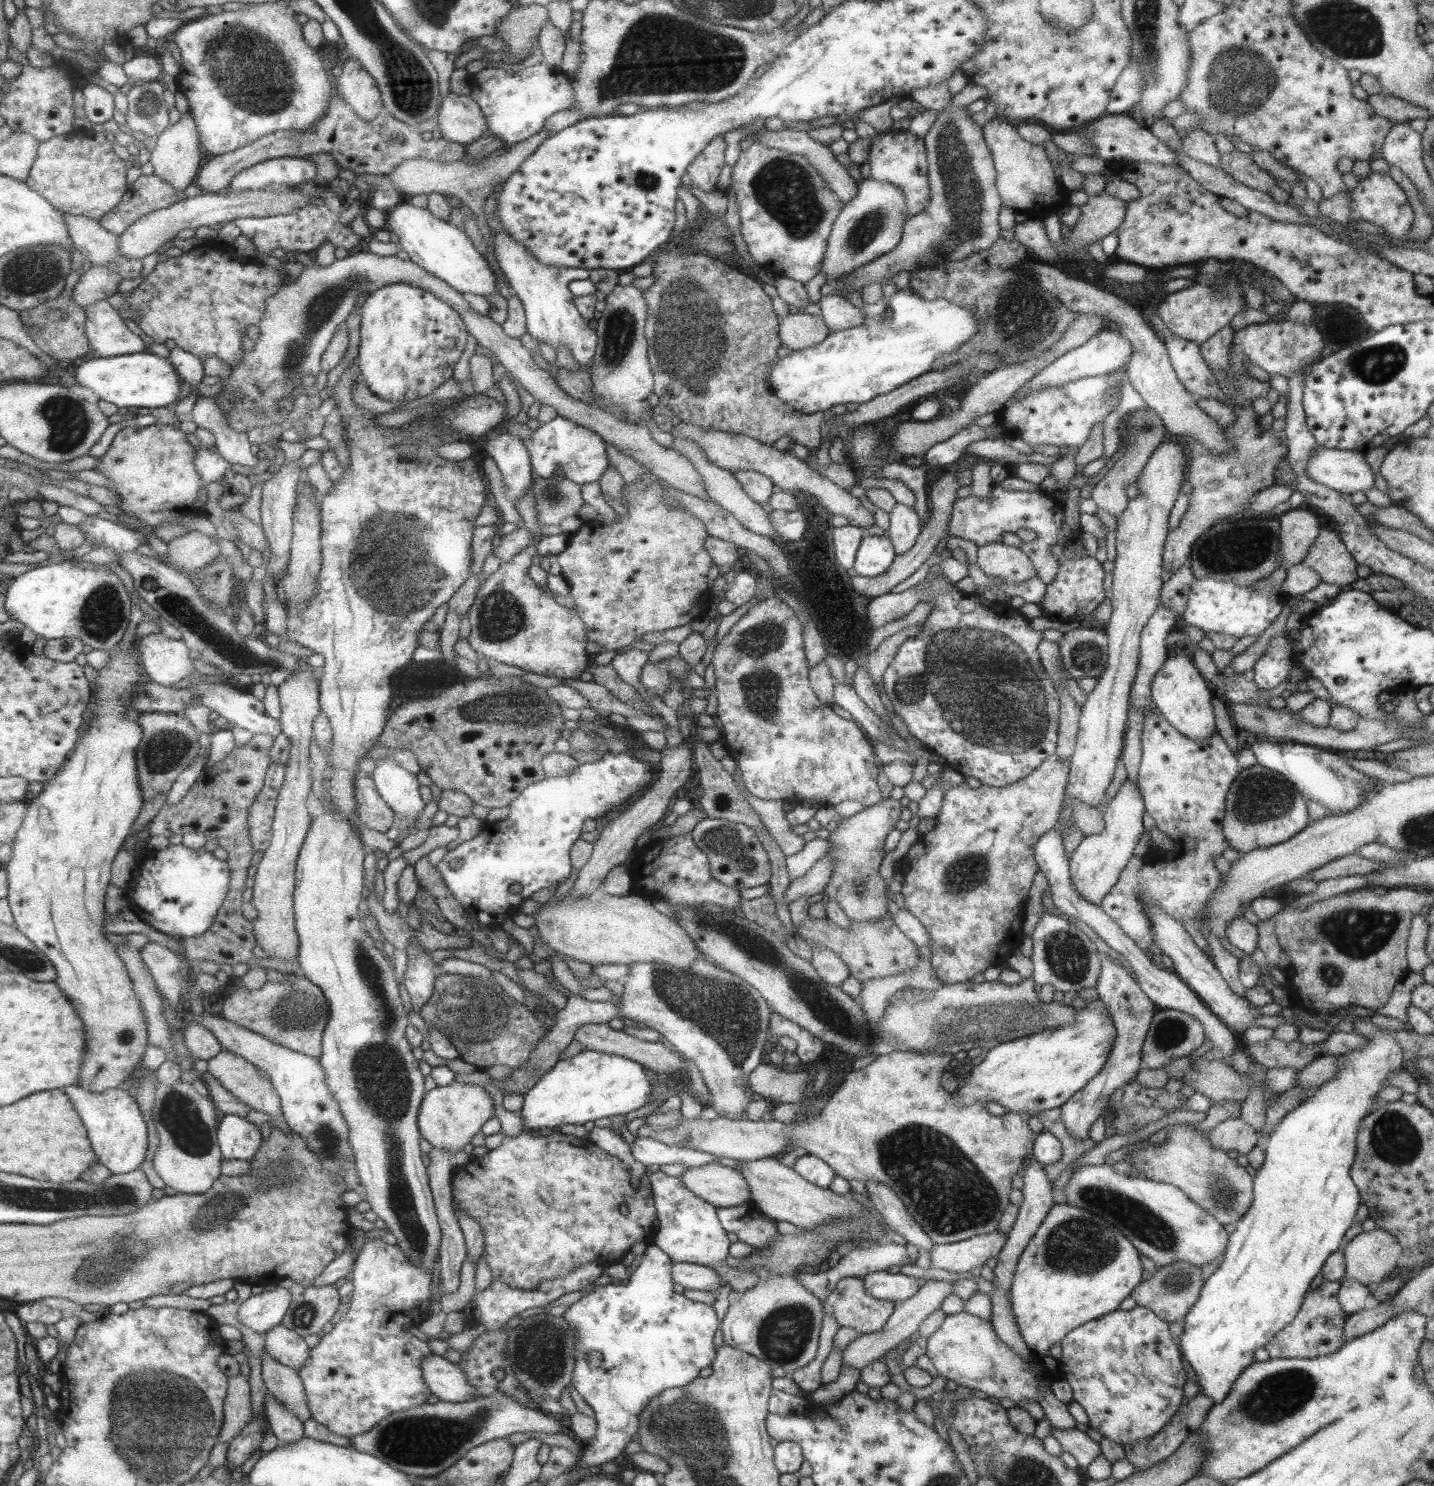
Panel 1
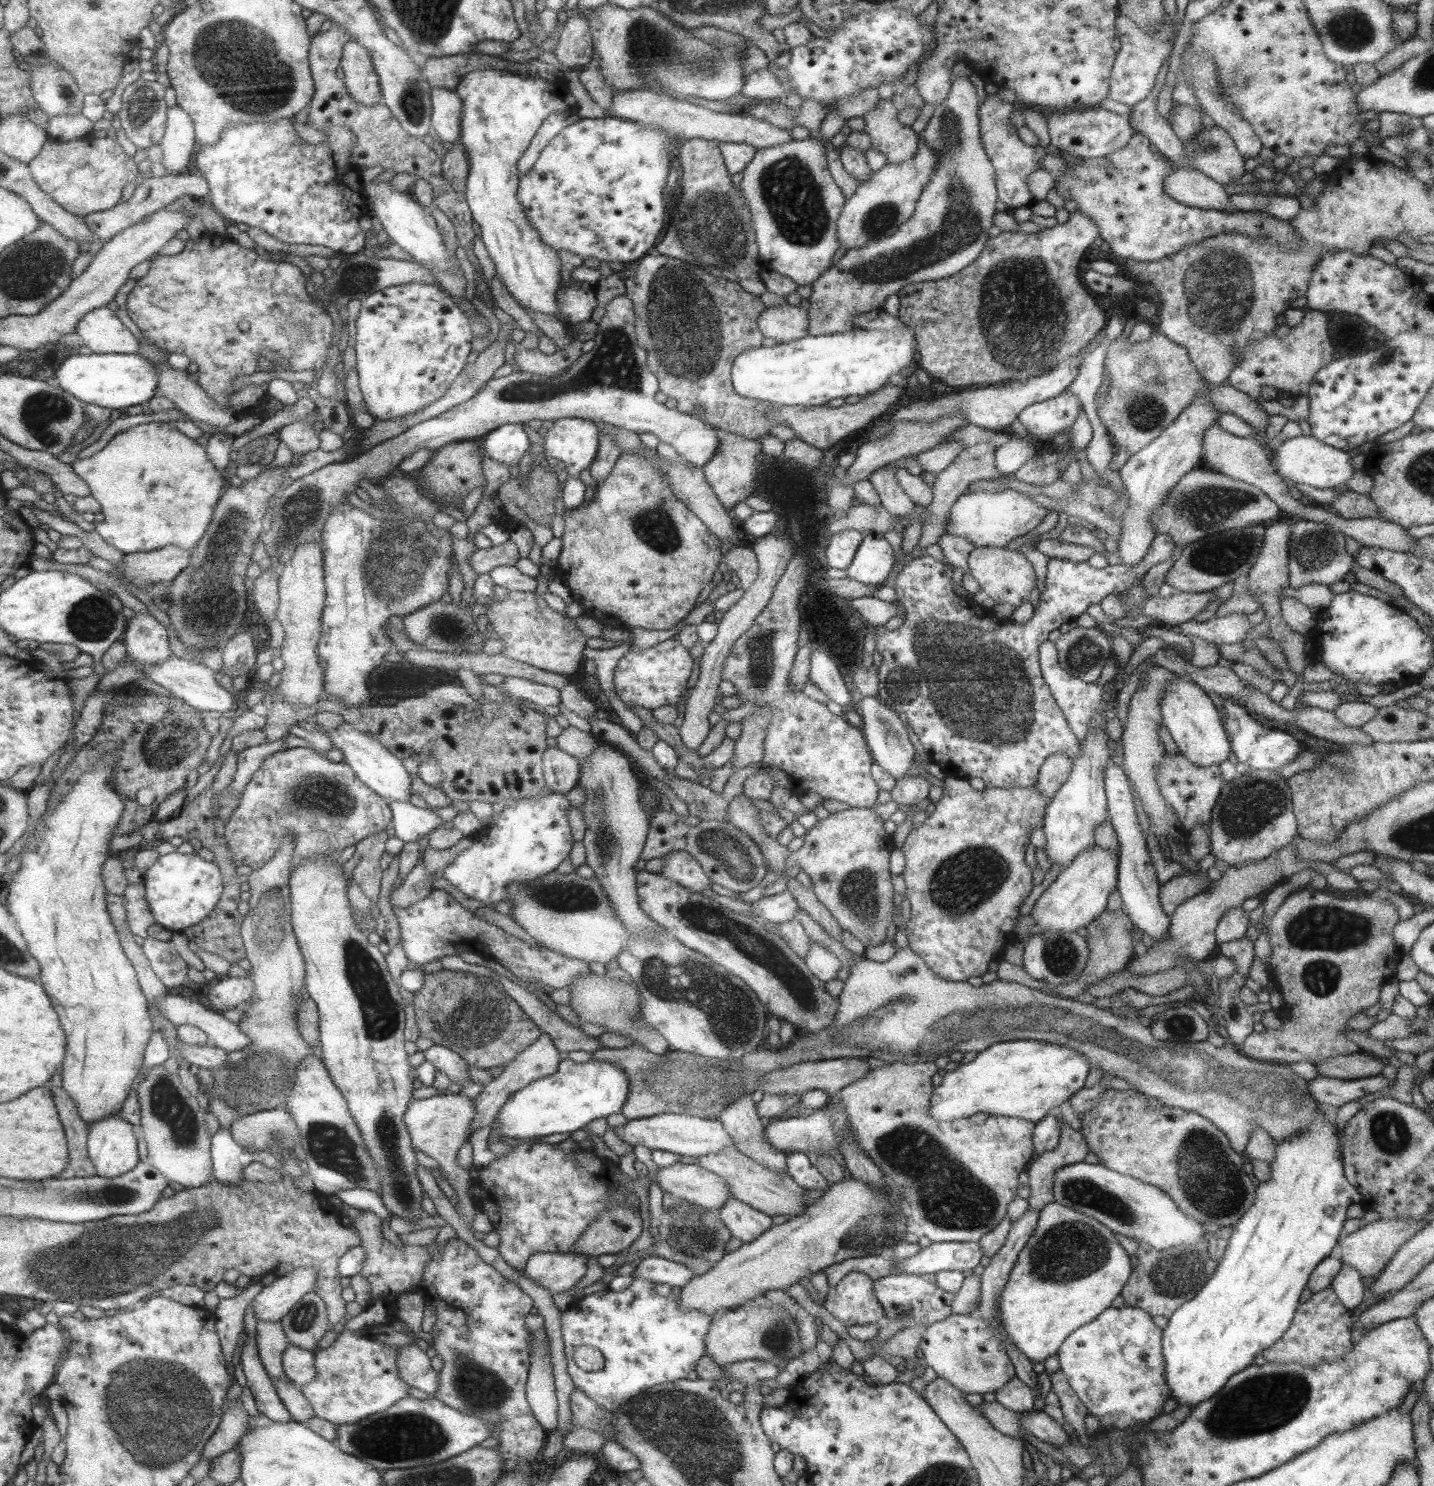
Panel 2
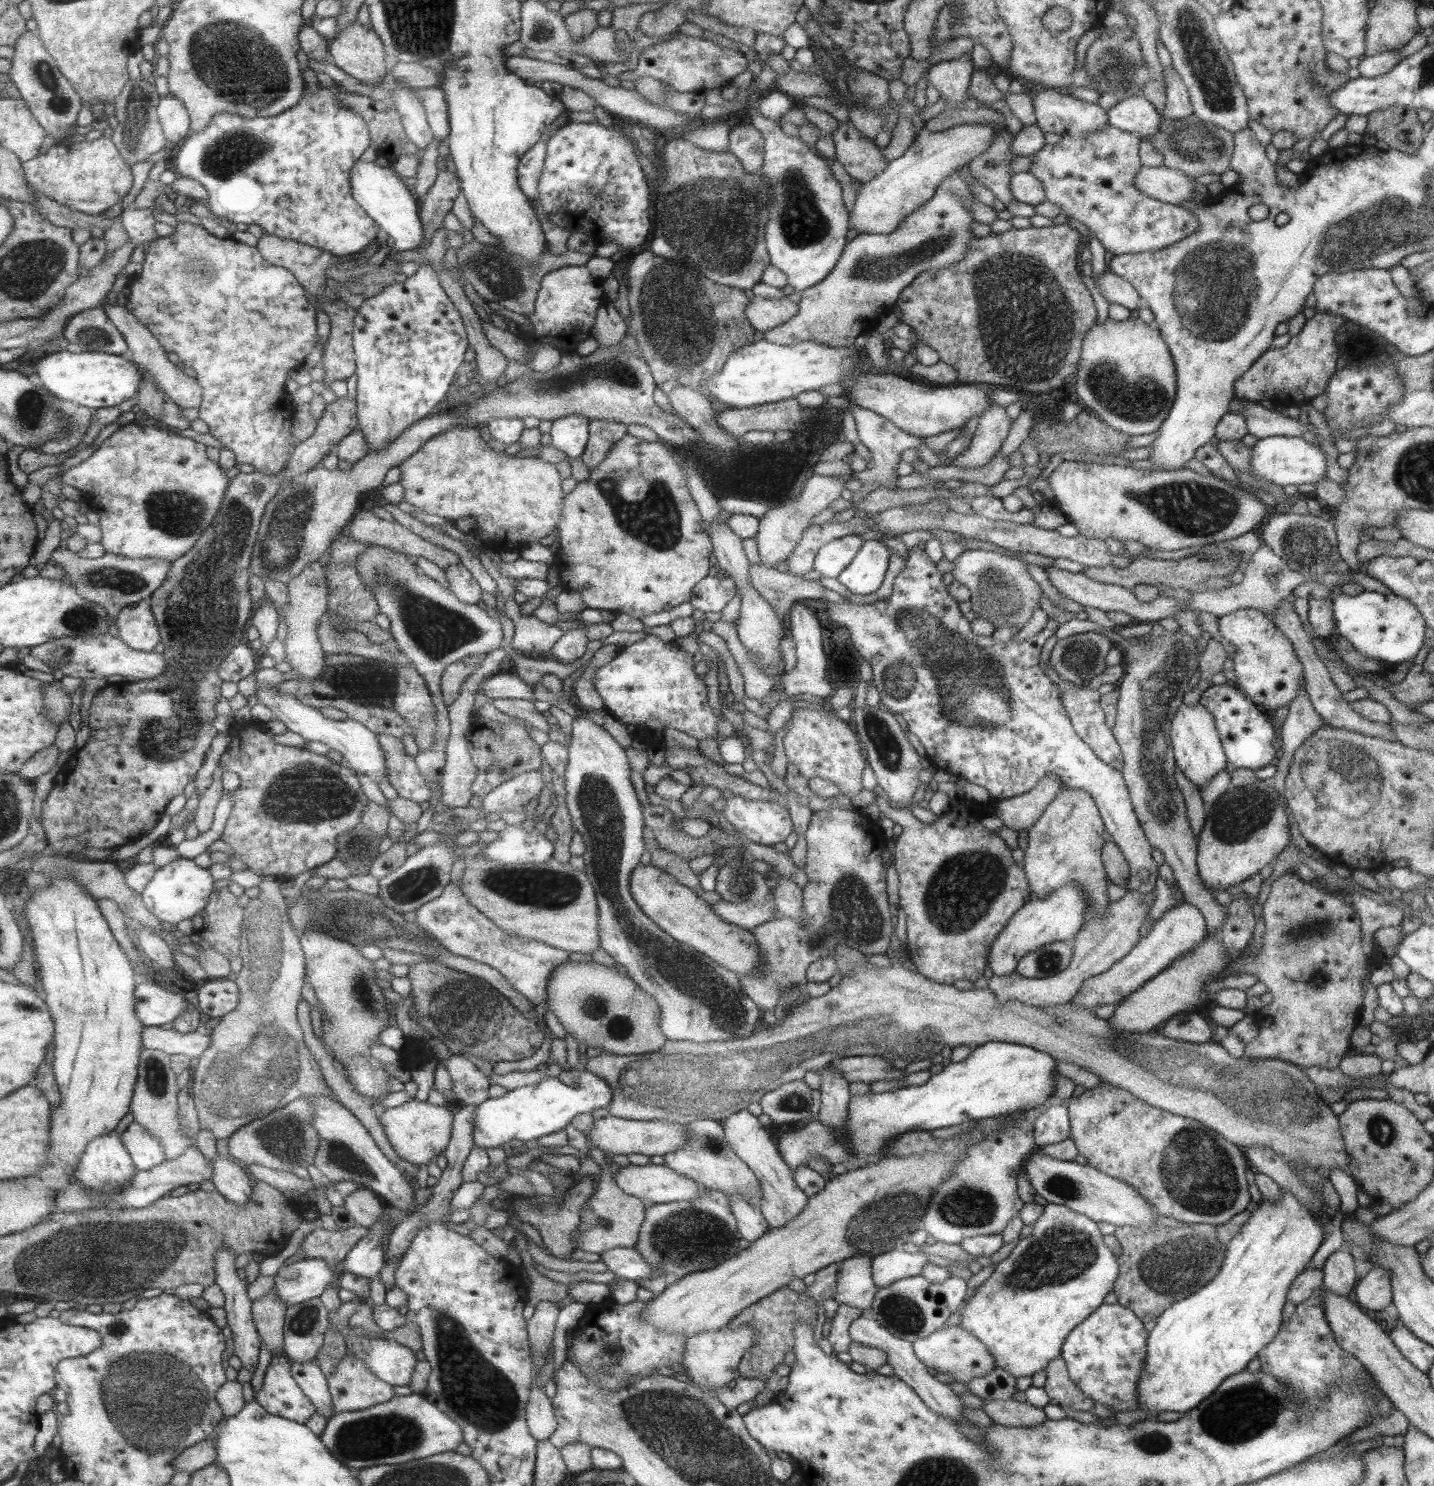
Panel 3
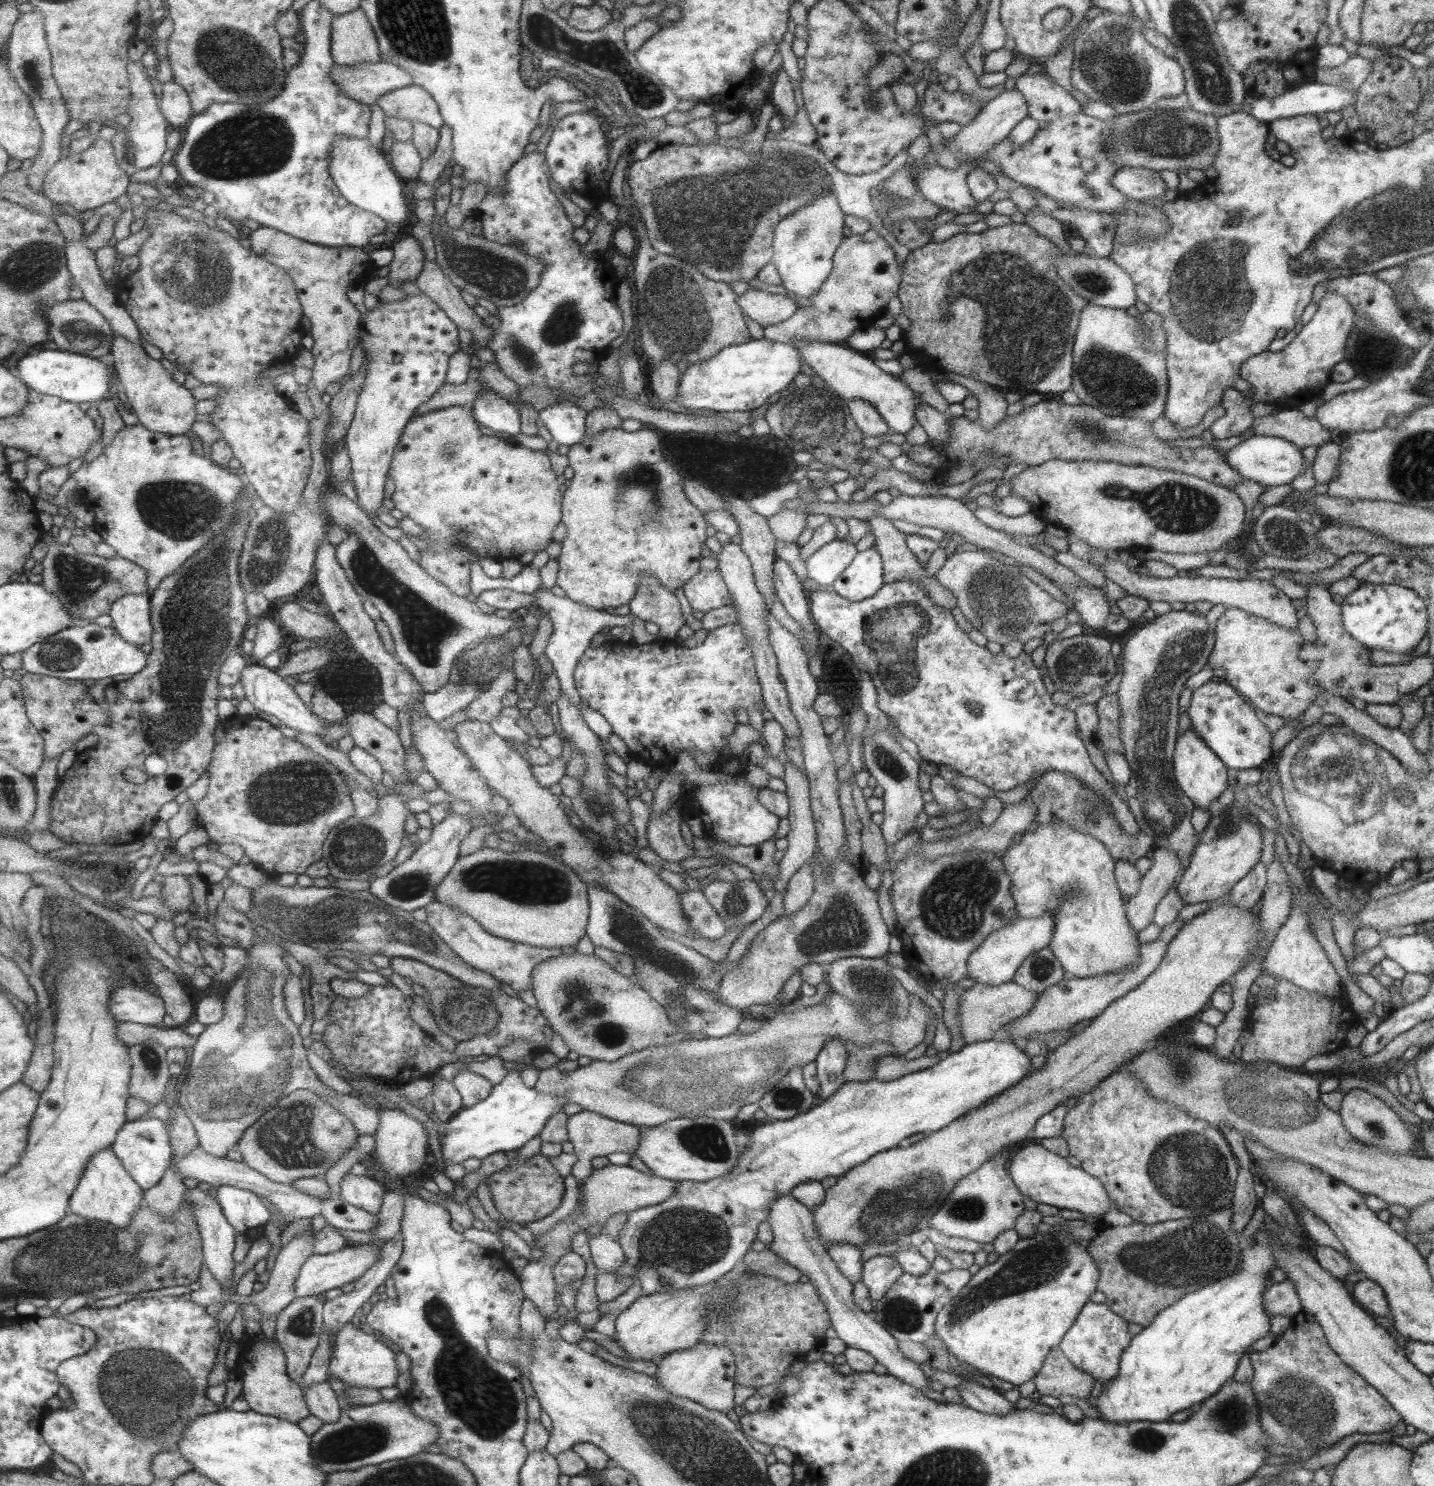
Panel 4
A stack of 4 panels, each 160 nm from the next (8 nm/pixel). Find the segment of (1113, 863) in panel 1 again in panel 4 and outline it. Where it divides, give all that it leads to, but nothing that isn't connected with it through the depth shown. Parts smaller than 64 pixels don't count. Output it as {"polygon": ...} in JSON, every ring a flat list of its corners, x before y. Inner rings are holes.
{"polygon":[[1050,912,1037,918,1019,919,1015,917,1005,927,988,934,985,940,969,954,966,960,966,974,976,983,985,986,999,986,1009,982,1025,957,1047,946,1053,928,1055,928,1055,923,1053,923]]}

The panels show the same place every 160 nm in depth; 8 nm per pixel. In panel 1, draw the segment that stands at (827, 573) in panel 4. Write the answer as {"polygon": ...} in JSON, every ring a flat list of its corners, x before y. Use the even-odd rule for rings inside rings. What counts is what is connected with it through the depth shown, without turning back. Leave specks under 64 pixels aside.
{"polygon":[[851,524,835,527,832,530,833,552,836,561,845,571,852,568,854,556,864,535,865,532,861,527]]}

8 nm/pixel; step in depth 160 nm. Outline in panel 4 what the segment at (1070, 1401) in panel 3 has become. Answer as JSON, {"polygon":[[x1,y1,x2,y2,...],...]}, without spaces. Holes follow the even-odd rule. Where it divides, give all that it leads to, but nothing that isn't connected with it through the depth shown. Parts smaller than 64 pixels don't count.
{"polygon":[[1057,1346,1047,1353,1031,1382,1040,1395,1087,1399,1093,1389,1094,1378,1074,1367]]}

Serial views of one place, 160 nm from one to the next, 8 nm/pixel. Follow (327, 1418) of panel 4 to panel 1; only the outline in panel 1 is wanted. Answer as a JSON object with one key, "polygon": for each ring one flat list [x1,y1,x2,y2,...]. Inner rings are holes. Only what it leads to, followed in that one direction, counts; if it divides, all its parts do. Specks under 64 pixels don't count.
{"polygon":[[283,1323,265,1334,265,1346,271,1356,298,1371,311,1358,312,1348,305,1342,304,1336]]}

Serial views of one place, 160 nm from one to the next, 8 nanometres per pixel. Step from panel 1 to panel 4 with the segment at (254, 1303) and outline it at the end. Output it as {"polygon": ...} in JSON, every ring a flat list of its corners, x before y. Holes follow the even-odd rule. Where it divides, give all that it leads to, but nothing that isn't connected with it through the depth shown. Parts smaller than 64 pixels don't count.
{"polygon":[[369,1242,363,1245,350,1244,344,1250,331,1254,315,1254,303,1265,302,1273,297,1278,296,1293,298,1297,319,1296,333,1288,343,1288,345,1284,355,1284,367,1271,377,1264,381,1257,381,1247,370,1245]]}

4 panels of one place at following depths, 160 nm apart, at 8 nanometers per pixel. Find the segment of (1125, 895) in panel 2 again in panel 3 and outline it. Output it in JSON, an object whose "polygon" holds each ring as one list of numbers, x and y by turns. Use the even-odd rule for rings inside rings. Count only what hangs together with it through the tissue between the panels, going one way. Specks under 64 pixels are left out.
{"polygon":[[918,545,907,548,908,555,906,558,906,565,901,569,901,572,897,573,894,578,894,584,892,586,892,593,884,599,877,599,871,601,871,604,856,604,856,603,836,603,828,602,826,604,827,618,836,624,837,630,849,634,848,640,852,643,853,648,857,650,861,661,868,667,868,671,872,674,872,684,875,686,877,692,879,692,880,704,885,710,900,714,902,717,903,725,908,729,913,736,917,737,917,740,923,745,928,759,932,765,935,765,936,769,945,770,949,774,955,774,968,782,981,786,989,795,995,800,1006,799,1012,796,1024,794,1031,790,1031,788,1037,785,1037,781,1041,780,1047,773,1053,773,1061,779,1064,787,1071,789,1077,789,1084,791,1089,795,1097,807,1100,814,1103,826,1106,830,1106,836,1113,841,1117,848,1122,852,1125,860,1128,862,1129,876,1126,879,1126,888,1129,891,1137,891,1140,893,1146,893,1154,888,1155,878,1157,878,1158,866,1151,858,1152,846,1147,842,1143,829,1135,816,1127,786,1122,778,1122,773,1116,769,1111,768,1108,764,1101,762,1095,753,1077,736,1077,733,1073,730,1070,724,1063,706,1059,700,1059,692,1057,692,1057,686,1045,676,1039,668,1039,656,1041,654,1041,648,1047,638,1054,635,1059,624,1054,622,1053,618,1048,618,1046,625,1041,629,1039,633,1029,639,1023,640,1023,642,1016,642,1010,638,1005,643,995,643,991,636,981,636,971,633,970,622,962,617,959,609,957,608,958,602,953,600,947,591,947,586,941,583,941,573,935,569,935,564,927,557,923,548],[867,663,869,663,867,665],[1143,870,1148,871,1147,878,1141,880,1141,872]]}

